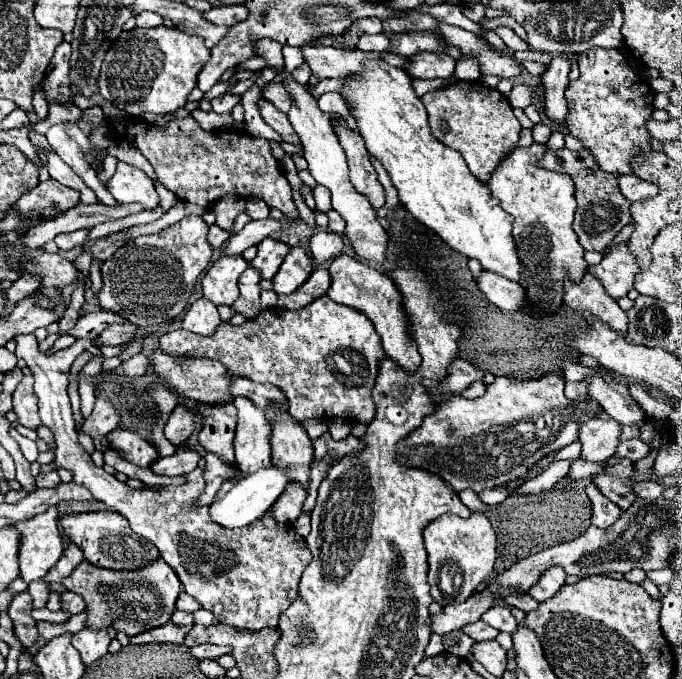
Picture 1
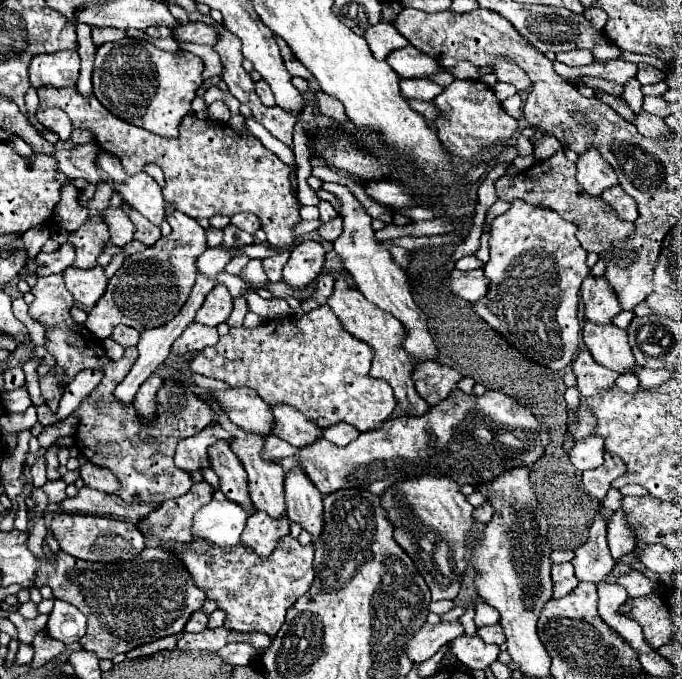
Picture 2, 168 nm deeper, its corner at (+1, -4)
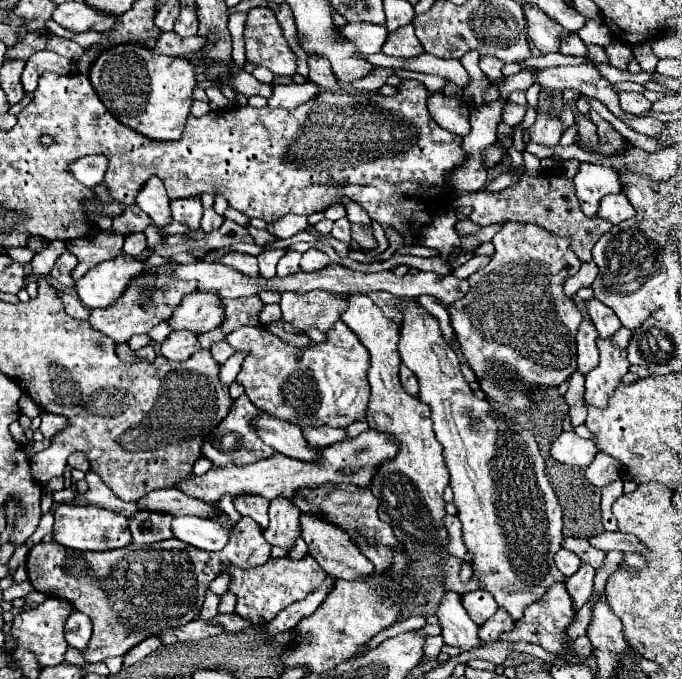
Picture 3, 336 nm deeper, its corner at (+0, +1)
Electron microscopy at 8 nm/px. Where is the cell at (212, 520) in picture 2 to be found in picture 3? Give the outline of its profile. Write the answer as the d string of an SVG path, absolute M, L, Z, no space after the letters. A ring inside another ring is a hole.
M185 515L173 519L173 535L179 541L185 541L203 551L219 551L227 545L231 529L225 529L215 517L197 517Z

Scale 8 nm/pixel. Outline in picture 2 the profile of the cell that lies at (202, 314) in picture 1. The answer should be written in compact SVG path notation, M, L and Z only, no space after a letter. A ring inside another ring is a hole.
M192 322L192 324L182 332L182 336L174 342L172 352L174 352L176 356L190 356L190 354L202 352L202 350L208 348L208 346L214 346L216 342L218 342L218 332L216 332L216 328L210 328L210 326L202 326L202 324Z

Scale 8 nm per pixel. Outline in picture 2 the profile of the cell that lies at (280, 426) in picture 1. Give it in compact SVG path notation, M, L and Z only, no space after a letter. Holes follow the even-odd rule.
M294 468L286 474L286 512L288 518L312 534L312 540L322 532L322 494L312 486L302 468Z

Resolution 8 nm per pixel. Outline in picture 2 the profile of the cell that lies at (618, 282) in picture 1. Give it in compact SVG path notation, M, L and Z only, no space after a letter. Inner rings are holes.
M588 276L582 282L582 304L584 304L584 318L594 324L610 324L610 320L620 312L620 304L606 282L606 278L592 278Z

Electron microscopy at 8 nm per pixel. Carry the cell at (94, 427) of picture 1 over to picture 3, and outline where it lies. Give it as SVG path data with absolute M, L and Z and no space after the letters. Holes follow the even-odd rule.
M163 321L163 323L159 323L157 327L153 327L153 329L149 331L149 337L151 337L155 343L163 343L163 341L169 337L171 331L173 331L173 329Z

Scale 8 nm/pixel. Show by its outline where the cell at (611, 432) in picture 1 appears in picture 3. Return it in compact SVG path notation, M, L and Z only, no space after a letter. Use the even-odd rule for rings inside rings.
M575 431L571 433L561 433L553 447L551 447L551 455L555 461L559 463L567 463L567 465L577 465L577 467L587 467L591 465L591 461L597 455L595 443L591 439L583 439L579 437Z

